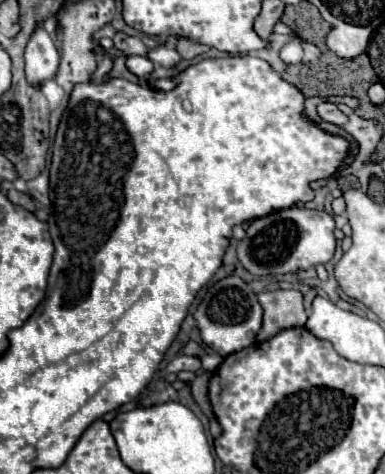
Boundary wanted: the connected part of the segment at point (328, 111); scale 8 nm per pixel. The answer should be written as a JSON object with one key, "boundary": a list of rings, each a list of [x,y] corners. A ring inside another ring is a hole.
{"boundary":[[[321,103],[317,107],[317,115],[321,117],[321,121],[333,123],[333,125],[345,125],[347,123],[347,117],[333,103]]]}

